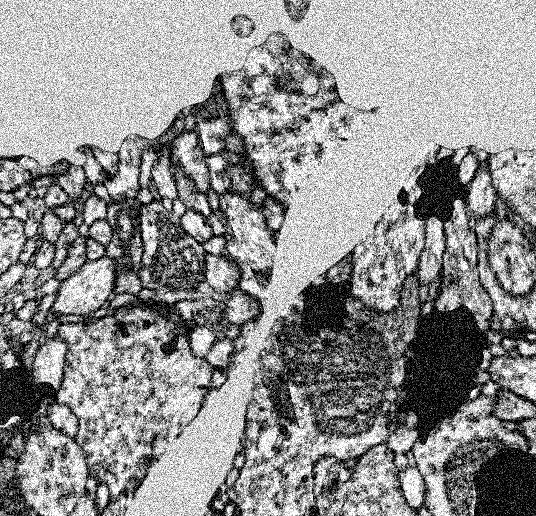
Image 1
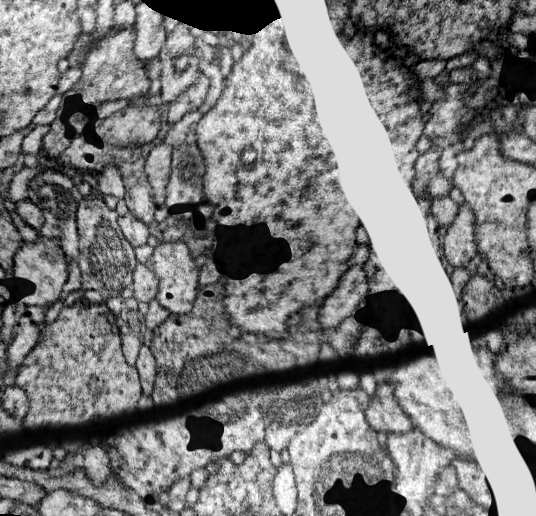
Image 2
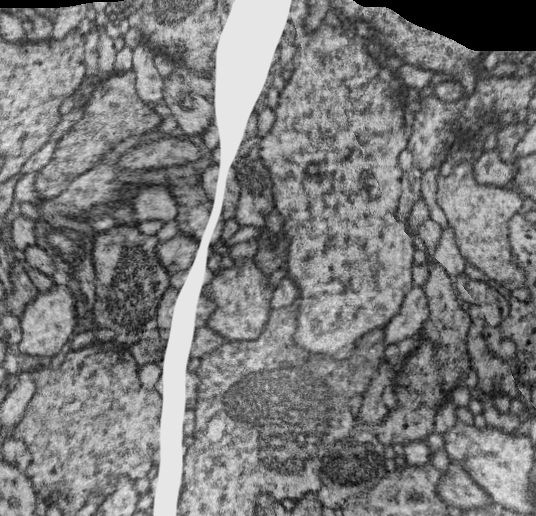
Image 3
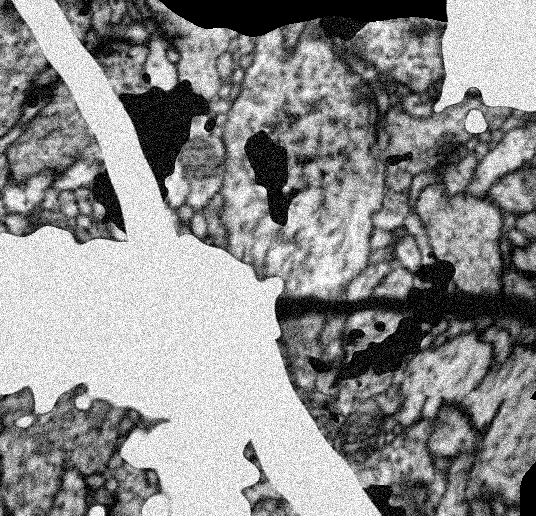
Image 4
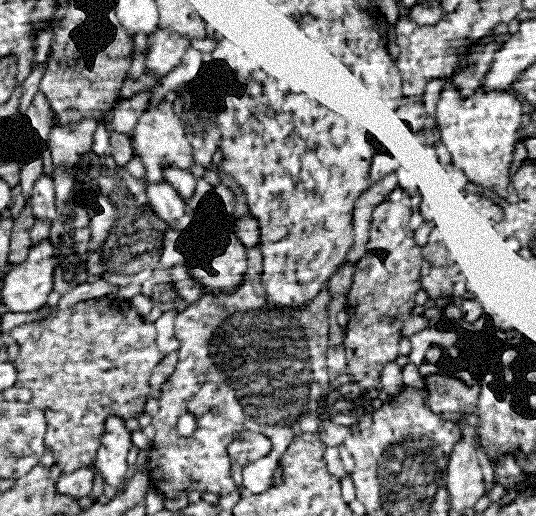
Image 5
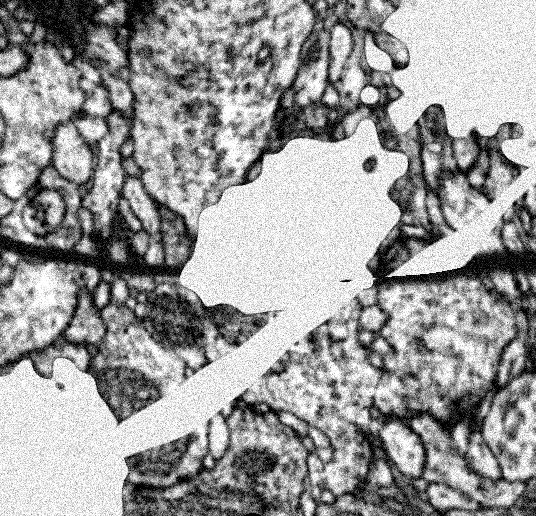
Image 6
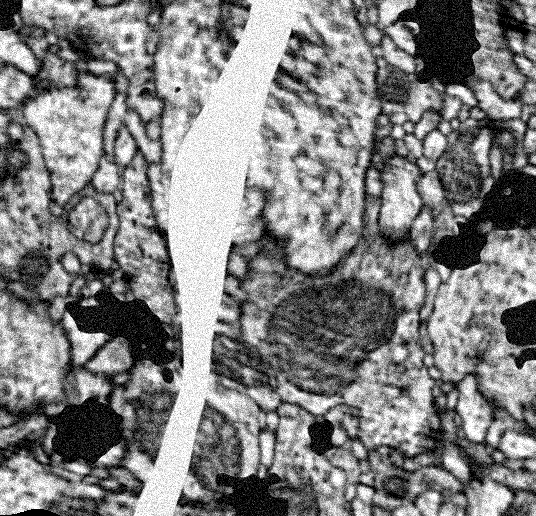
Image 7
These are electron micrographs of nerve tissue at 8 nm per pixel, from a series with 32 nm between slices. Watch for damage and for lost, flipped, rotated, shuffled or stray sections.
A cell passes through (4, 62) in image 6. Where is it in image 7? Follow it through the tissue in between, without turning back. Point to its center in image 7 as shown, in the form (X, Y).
(58, 75)

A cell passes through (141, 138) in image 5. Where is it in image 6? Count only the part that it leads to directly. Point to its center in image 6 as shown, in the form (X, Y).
(339, 47)

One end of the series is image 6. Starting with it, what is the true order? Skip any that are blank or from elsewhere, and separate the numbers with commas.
6, 2, 3, 1, 7, 4, 5

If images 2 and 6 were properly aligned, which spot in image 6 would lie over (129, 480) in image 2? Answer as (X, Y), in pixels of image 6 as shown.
(349, 481)

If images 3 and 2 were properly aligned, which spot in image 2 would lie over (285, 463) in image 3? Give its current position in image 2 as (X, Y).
(226, 413)

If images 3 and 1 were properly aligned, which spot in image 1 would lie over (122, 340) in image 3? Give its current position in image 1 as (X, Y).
(169, 300)

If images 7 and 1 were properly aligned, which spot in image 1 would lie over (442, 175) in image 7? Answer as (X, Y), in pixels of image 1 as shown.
(198, 259)

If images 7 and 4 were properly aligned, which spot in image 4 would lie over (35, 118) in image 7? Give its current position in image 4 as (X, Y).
(494, 222)

